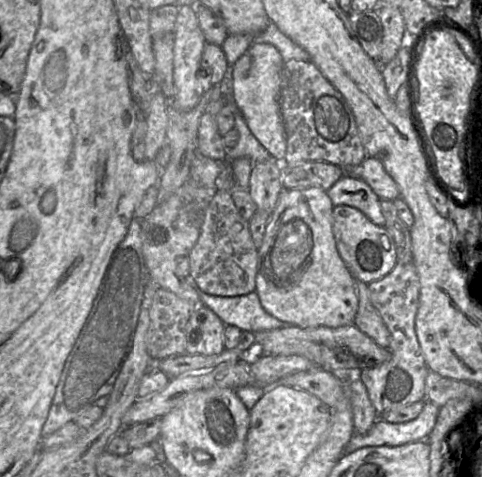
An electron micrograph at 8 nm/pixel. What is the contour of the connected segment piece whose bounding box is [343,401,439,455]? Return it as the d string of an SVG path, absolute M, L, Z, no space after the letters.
M425 401L419 416L403 423L390 423L378 419L366 434L355 433L346 444L343 455L367 446L401 446L419 440L426 440L433 430L439 407Z

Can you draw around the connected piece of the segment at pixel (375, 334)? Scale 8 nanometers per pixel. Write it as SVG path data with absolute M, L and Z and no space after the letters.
M356 280L358 309L353 324L378 346L388 349L390 333L369 299L367 285Z

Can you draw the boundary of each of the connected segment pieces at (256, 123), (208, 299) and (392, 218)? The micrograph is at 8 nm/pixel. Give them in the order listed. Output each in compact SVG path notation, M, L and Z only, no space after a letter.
M257 43L253 44L229 71L232 101L242 113L252 134L277 161L283 161L287 149L285 126L280 111L283 65L284 60L274 45Z
M191 275L185 279L197 292L202 303L210 308L225 326L233 325L241 331L253 333L292 326L268 314L263 309L256 291L240 296L215 296L203 292Z
M381 199L380 208L385 219L385 227L395 243L397 262L412 261L410 228L400 219L393 201Z

